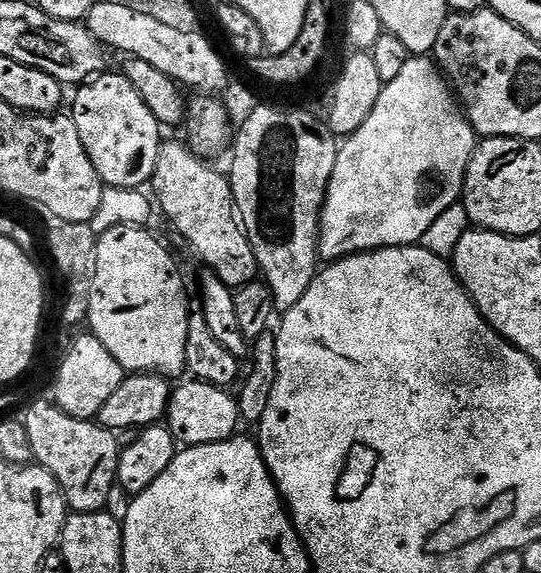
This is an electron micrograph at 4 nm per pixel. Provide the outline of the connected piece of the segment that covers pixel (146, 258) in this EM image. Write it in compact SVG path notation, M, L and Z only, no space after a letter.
M140 225L113 226L97 238L96 267L89 296L88 328L93 336L115 355L126 374L155 373L158 377L174 379L186 372L187 323L191 302L185 294L185 281L181 269L169 249L149 234L148 228Z

